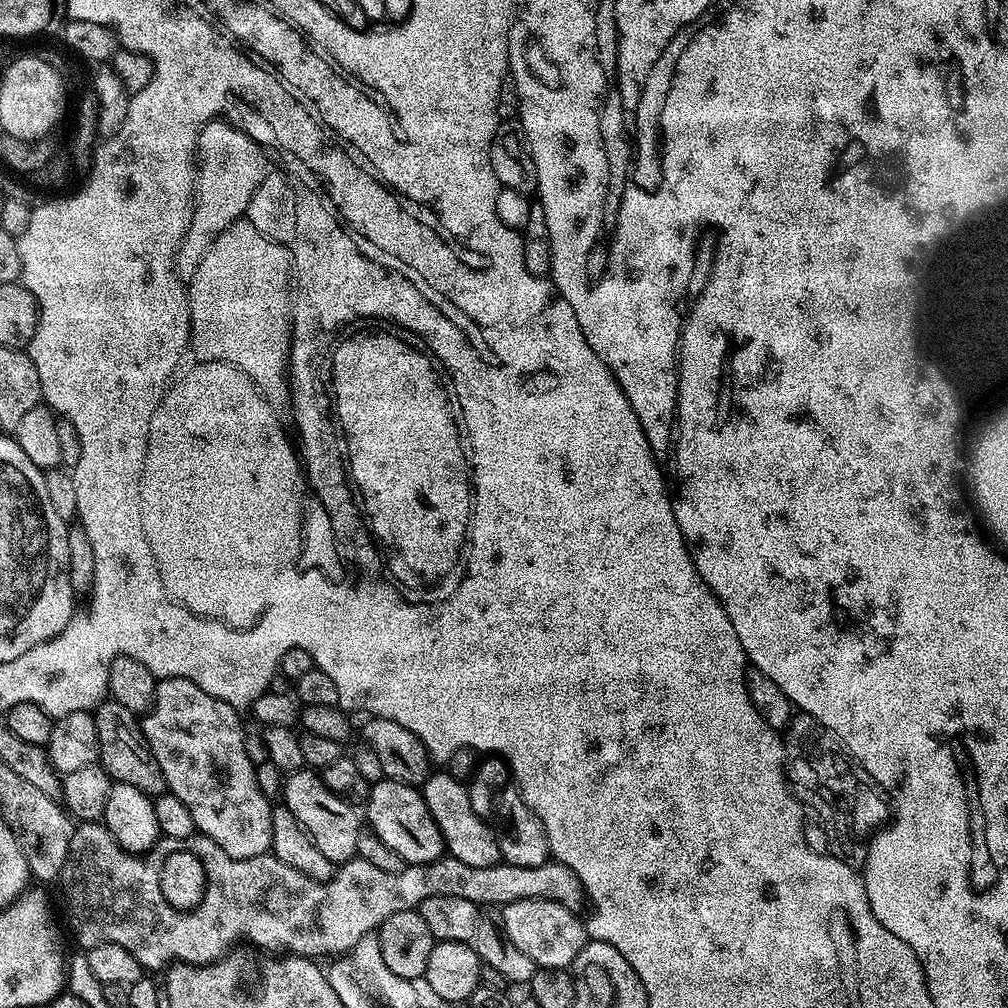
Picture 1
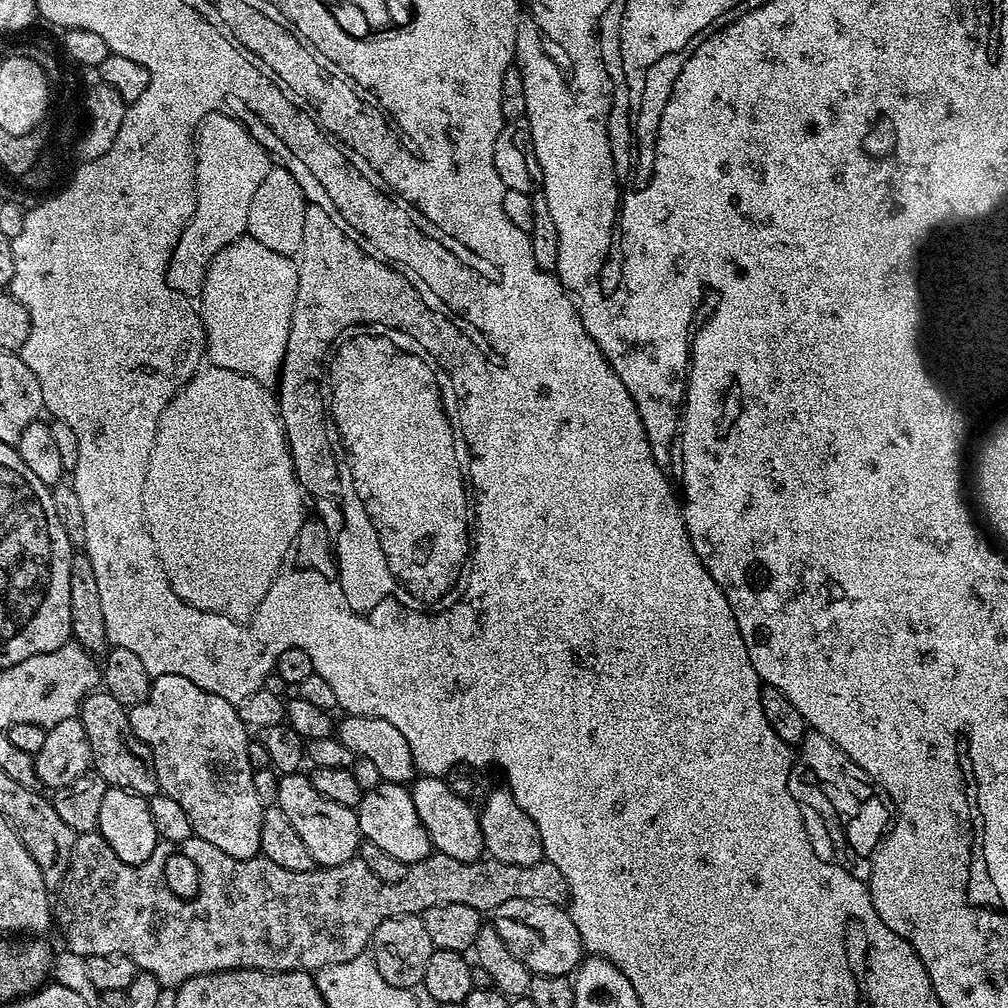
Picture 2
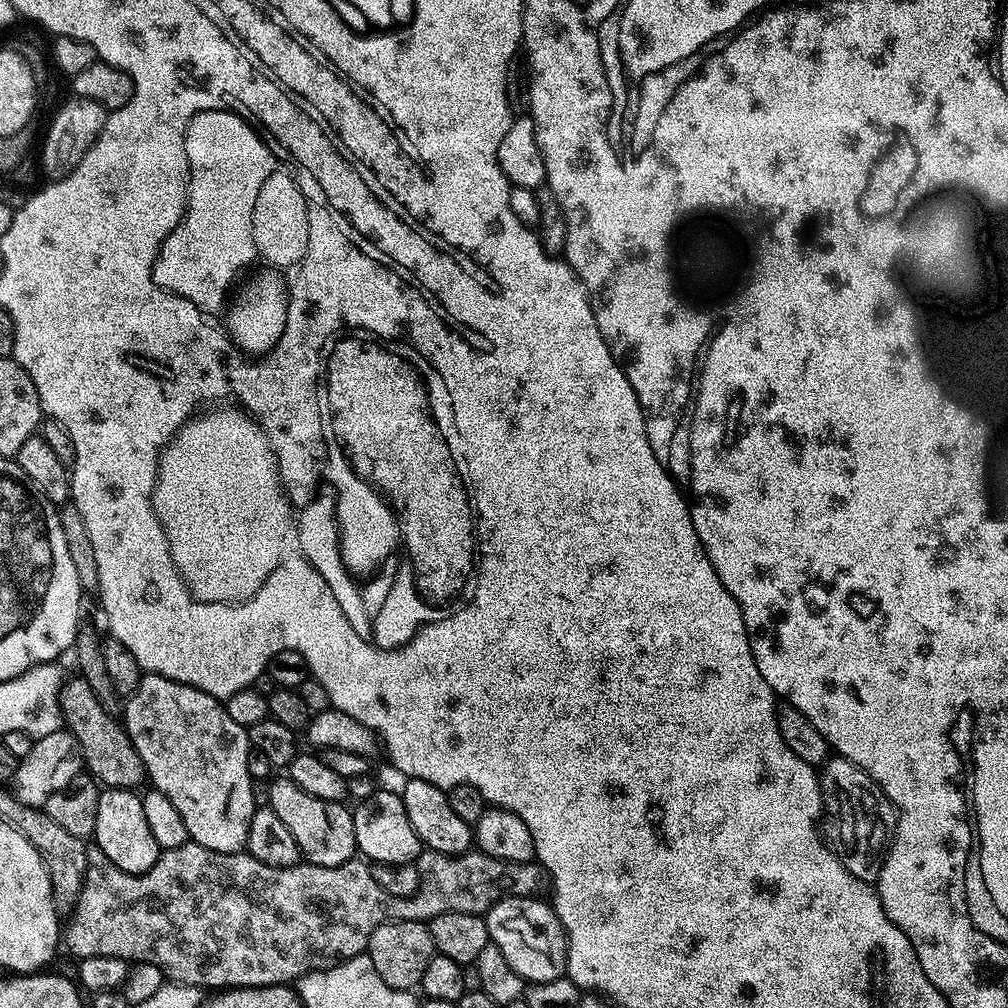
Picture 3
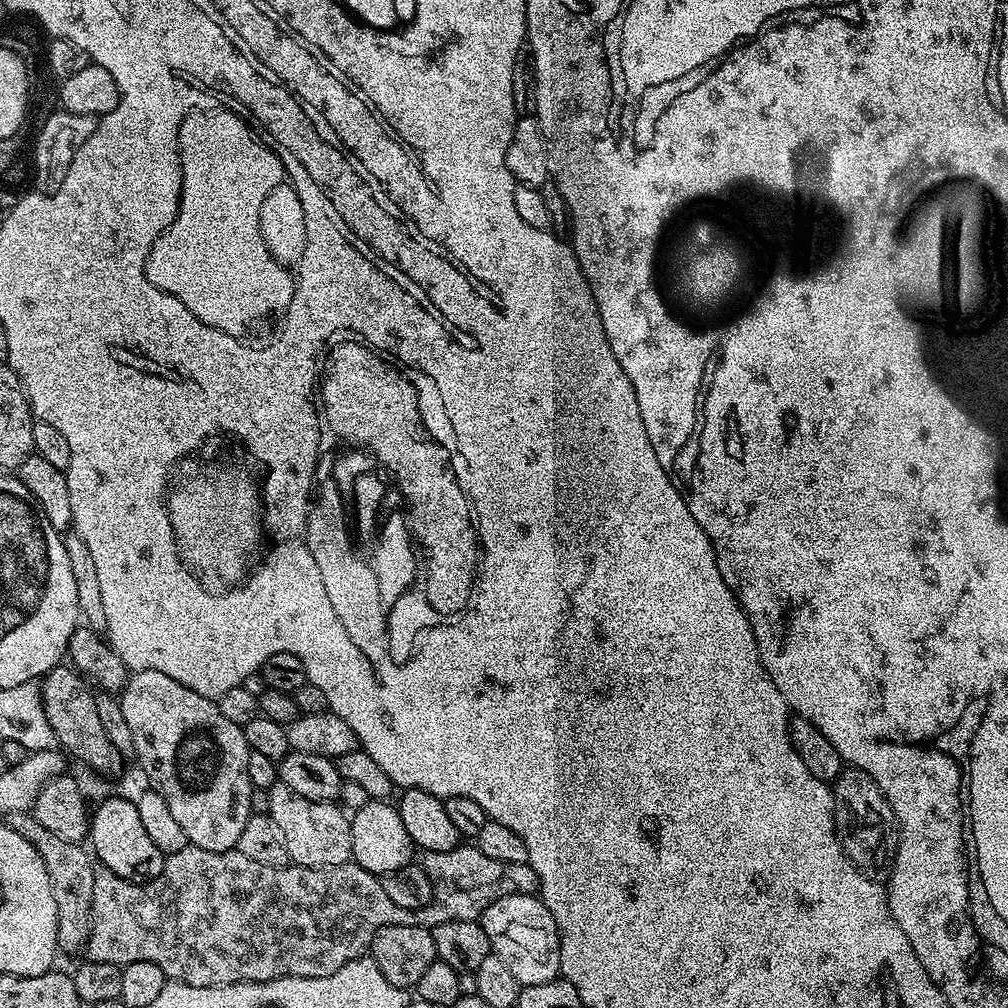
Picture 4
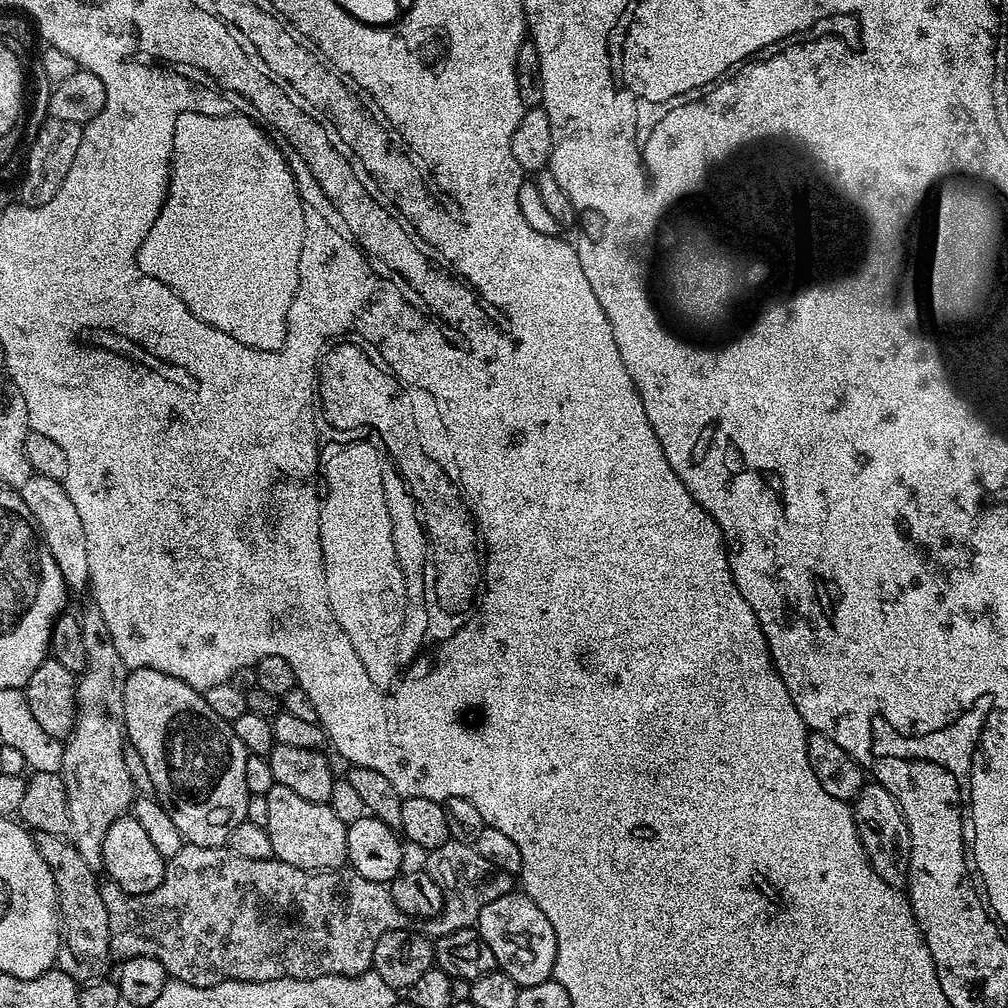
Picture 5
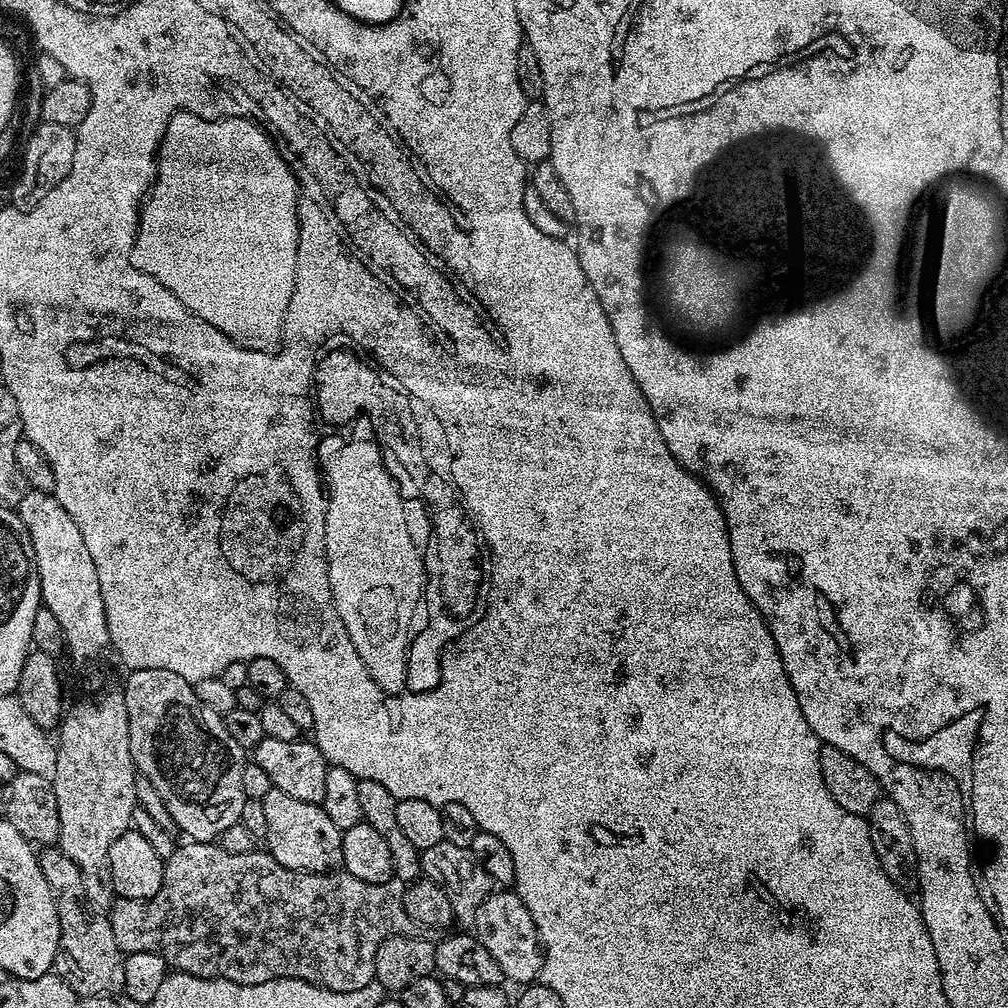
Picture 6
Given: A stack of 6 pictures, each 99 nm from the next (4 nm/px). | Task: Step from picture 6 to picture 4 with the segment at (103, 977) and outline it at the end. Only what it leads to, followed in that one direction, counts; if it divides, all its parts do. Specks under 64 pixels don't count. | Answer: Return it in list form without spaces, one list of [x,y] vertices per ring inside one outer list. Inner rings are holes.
[[[31,811],[9,812],[6,819],[14,831],[22,834],[22,838],[26,838],[26,842],[30,842],[30,846],[34,846],[34,850],[38,850],[38,854],[46,866],[46,874],[50,874],[50,890],[54,894],[54,906],[58,914],[57,949],[61,953],[83,953],[88,942],[88,931],[92,925],[92,899],[94,898],[94,860],[89,849],[84,844],[66,842],[66,838],[58,838],[58,834],[50,834],[50,830],[46,830],[46,826],[42,826],[42,822],[38,822],[38,818],[34,818]]]

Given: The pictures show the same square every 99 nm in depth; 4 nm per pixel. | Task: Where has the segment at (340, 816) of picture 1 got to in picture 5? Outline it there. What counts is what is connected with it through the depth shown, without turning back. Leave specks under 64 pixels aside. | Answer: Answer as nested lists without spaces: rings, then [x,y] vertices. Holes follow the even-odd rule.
[[[278,783],[270,786],[270,790],[264,797],[266,807],[270,809],[267,830],[275,859],[286,862],[290,866],[304,868],[307,872],[331,872],[334,868],[342,868],[348,864],[348,825],[342,822],[342,818],[338,818],[338,814],[334,814],[331,804],[306,802],[306,798],[294,794],[294,790]]]

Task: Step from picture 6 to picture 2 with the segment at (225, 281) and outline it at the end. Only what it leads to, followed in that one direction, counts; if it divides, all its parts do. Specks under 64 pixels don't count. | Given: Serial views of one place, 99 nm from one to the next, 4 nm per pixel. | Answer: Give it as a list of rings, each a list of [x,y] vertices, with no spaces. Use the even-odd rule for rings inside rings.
[[[223,112],[204,117],[194,137],[192,216],[184,225],[178,246],[171,252],[167,274],[170,287],[189,298],[199,297],[212,259],[247,233],[250,202],[273,167],[273,157],[236,117]]]

